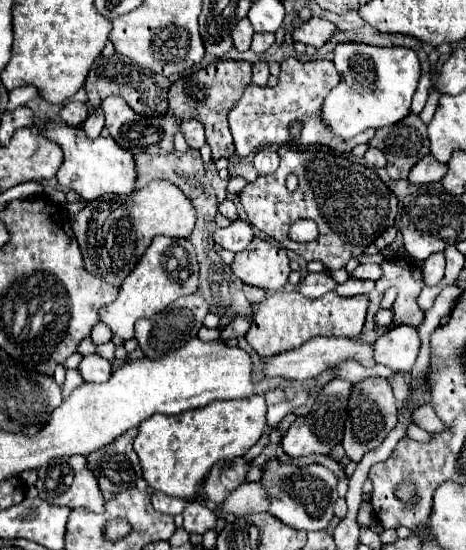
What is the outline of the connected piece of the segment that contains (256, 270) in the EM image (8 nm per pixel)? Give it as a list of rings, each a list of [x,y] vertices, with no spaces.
[[[254,238],[244,252],[236,254],[230,268],[244,284],[276,292],[286,284],[288,264],[290,258],[286,256],[286,250],[276,248],[262,238]]]

